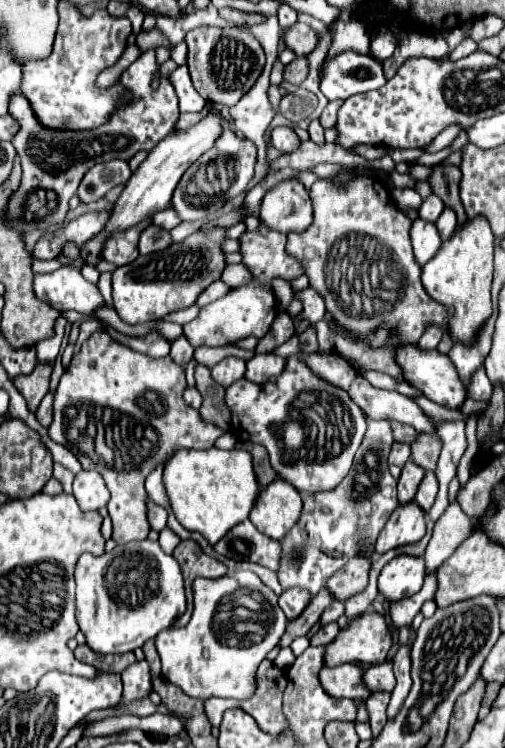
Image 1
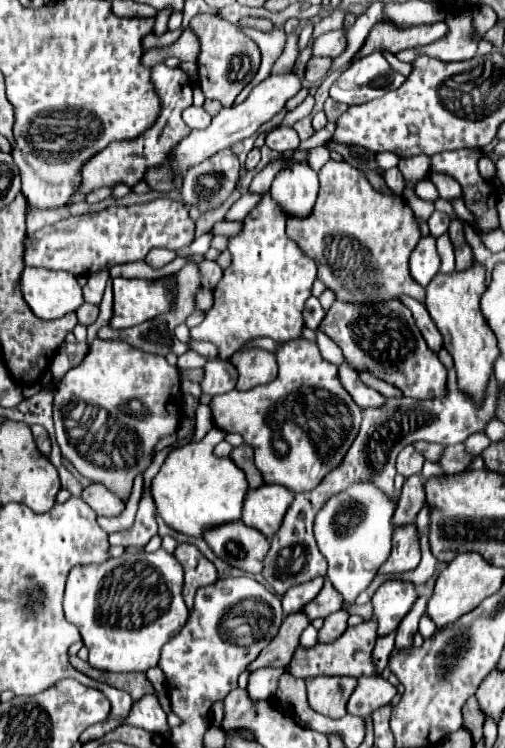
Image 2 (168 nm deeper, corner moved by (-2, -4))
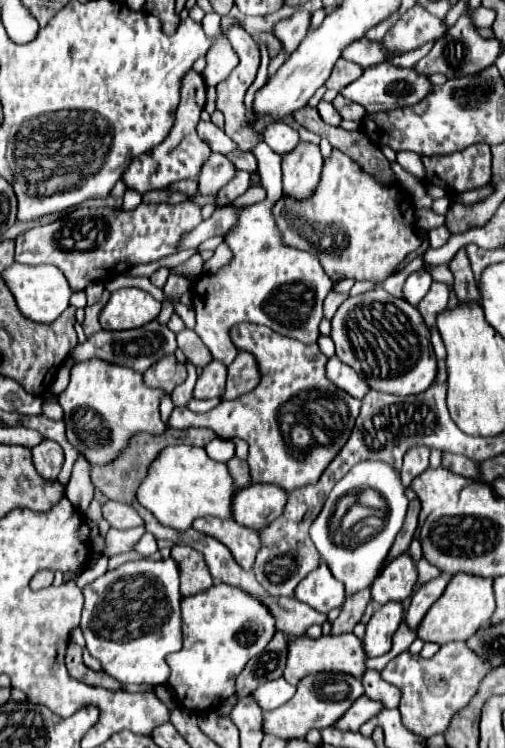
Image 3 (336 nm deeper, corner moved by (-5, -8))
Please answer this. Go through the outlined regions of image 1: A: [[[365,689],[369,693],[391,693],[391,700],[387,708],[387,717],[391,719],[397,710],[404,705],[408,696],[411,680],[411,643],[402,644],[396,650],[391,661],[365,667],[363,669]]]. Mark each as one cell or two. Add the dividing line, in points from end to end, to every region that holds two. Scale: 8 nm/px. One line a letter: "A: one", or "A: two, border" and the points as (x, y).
A: two, border (391, 661), (392, 673), (395, 679), (395, 686), (391, 693)

